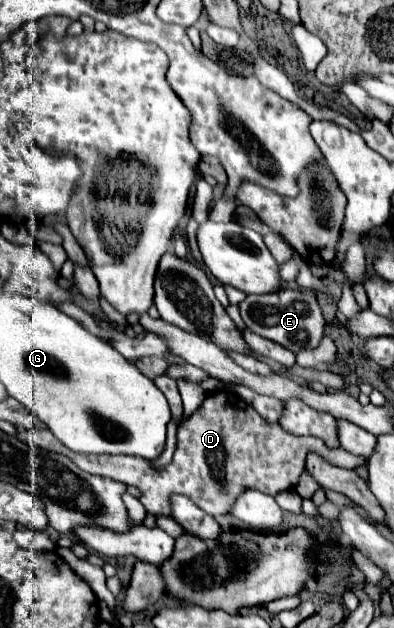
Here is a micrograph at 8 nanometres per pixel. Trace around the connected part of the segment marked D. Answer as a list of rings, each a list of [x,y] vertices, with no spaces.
[[[223,390],[207,395],[198,409],[195,414],[191,414],[191,418],[179,424],[173,460],[171,464],[163,468],[153,468],[149,460],[143,460],[139,456],[125,456],[125,454],[123,456],[107,456],[107,454],[83,456],[77,452],[71,452],[69,448],[63,448],[63,444],[59,444],[59,440],[55,440],[55,436],[51,436],[47,428],[31,428],[31,430],[19,428],[17,438],[41,450],[69,456],[75,462],[75,466],[81,468],[83,472],[109,476],[117,482],[139,488],[141,492],[139,502],[153,516],[171,516],[173,494],[187,496],[209,516],[217,518],[217,516],[229,514],[235,500],[245,490],[259,490],[263,494],[275,496],[283,490],[295,488],[305,468],[305,456],[309,450],[323,454],[331,464],[341,466],[341,468],[353,470],[359,466],[367,466],[367,458],[363,456],[355,456],[341,448],[329,448],[319,438],[287,434],[277,422],[267,424],[255,412],[253,406],[249,406],[241,398],[237,406],[229,398],[229,394]]]

